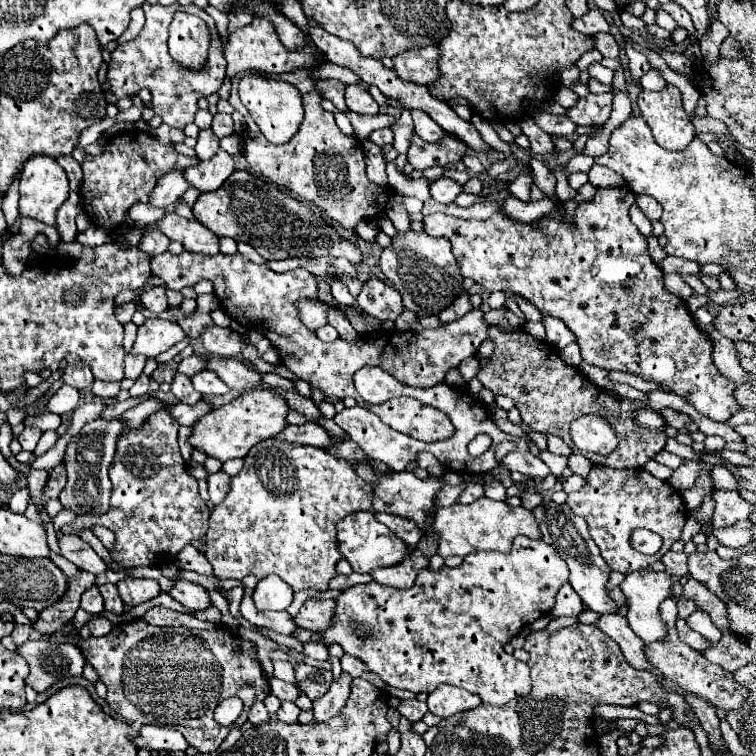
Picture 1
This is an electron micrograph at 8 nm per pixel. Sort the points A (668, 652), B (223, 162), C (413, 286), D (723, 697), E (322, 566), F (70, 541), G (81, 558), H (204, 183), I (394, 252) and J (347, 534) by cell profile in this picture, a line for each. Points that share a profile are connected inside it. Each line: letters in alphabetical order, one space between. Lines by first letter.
A D
B H
C I
E
F G
J

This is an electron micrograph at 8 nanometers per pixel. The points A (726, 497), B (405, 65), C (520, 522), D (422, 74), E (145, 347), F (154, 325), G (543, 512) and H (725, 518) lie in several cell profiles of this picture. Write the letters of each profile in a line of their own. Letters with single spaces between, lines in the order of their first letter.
A H
B D
C
E F
G

